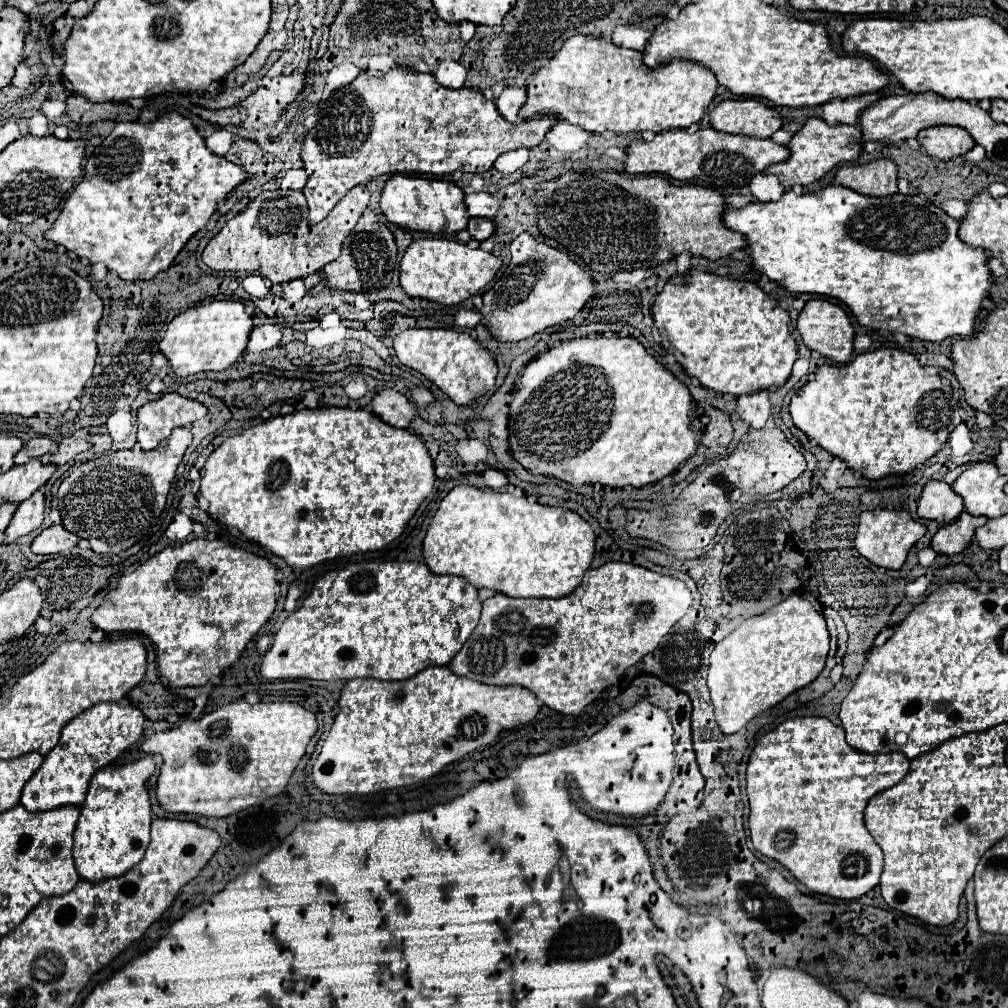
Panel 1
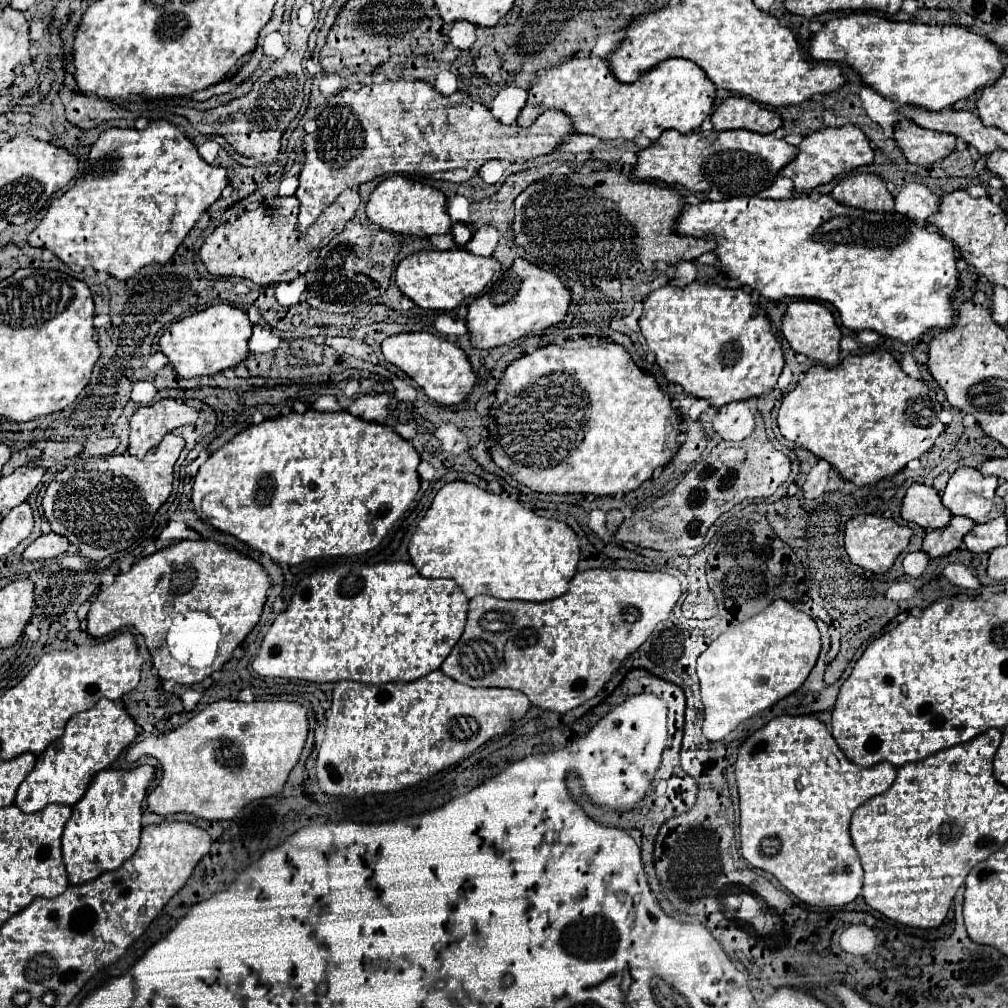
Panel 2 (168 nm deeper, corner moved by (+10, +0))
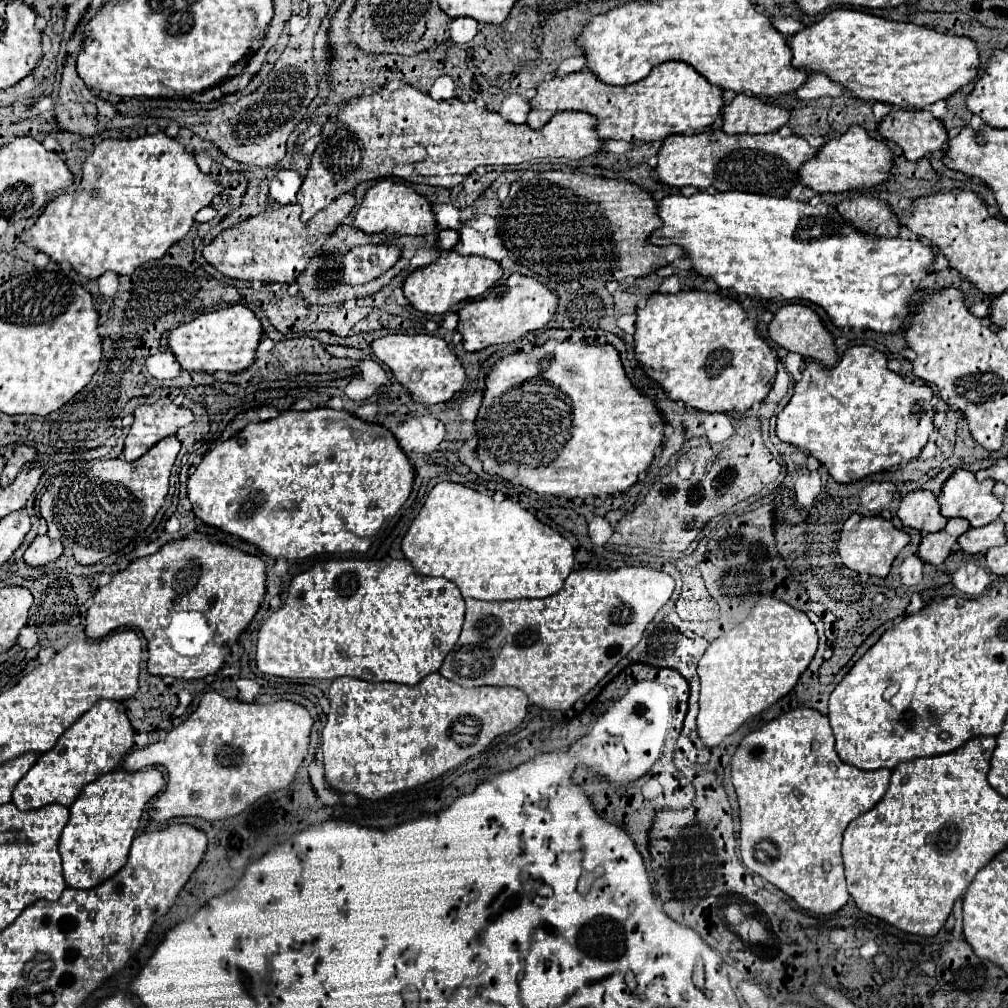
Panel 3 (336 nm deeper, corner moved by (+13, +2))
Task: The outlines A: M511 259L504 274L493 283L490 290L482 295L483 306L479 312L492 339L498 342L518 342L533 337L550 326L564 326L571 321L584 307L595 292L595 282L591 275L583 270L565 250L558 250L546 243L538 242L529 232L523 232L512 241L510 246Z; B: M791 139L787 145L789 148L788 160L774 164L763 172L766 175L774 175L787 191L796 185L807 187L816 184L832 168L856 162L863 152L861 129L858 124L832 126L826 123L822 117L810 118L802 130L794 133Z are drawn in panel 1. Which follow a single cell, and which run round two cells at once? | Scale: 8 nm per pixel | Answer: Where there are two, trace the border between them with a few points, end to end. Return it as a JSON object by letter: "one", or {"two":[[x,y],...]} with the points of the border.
{"A":"one","B":"one"}

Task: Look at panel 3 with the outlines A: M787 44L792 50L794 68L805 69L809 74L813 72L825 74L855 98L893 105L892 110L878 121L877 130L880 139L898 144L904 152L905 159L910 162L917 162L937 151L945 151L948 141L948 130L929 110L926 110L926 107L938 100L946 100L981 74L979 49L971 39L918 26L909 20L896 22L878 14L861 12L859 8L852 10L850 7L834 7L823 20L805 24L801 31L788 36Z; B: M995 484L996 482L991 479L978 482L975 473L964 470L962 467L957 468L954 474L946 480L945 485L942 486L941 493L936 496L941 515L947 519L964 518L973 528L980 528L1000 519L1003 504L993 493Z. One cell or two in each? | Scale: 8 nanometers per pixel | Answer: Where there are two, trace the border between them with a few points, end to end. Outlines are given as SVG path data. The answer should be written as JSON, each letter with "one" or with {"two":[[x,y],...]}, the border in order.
{"A":{"two":[[894,107],[910,108],[925,109]]},"B":"one"}

